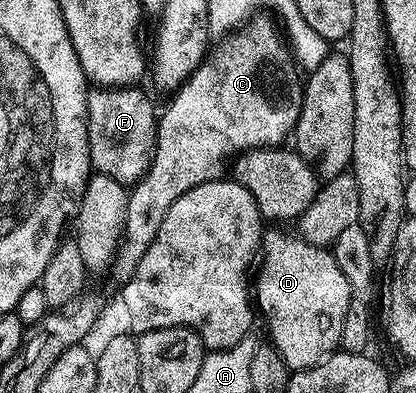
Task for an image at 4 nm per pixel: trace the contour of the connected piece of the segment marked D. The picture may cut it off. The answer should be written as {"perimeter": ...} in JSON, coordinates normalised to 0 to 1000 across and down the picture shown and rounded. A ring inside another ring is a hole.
{"perimeter":[[[637,585],[630,601],[630,659],[625,702],[611,710],[611,771],[635,799],[635,822],[644,830],[651,880],[678,908],[695,947],[733,944],[776,924],[791,903],[817,883],[822,824],[832,817],[832,786],[849,748],[841,715],[832,715],[820,662],[786,628],[767,628],[736,613],[719,593],[702,598],[692,588]]]}

